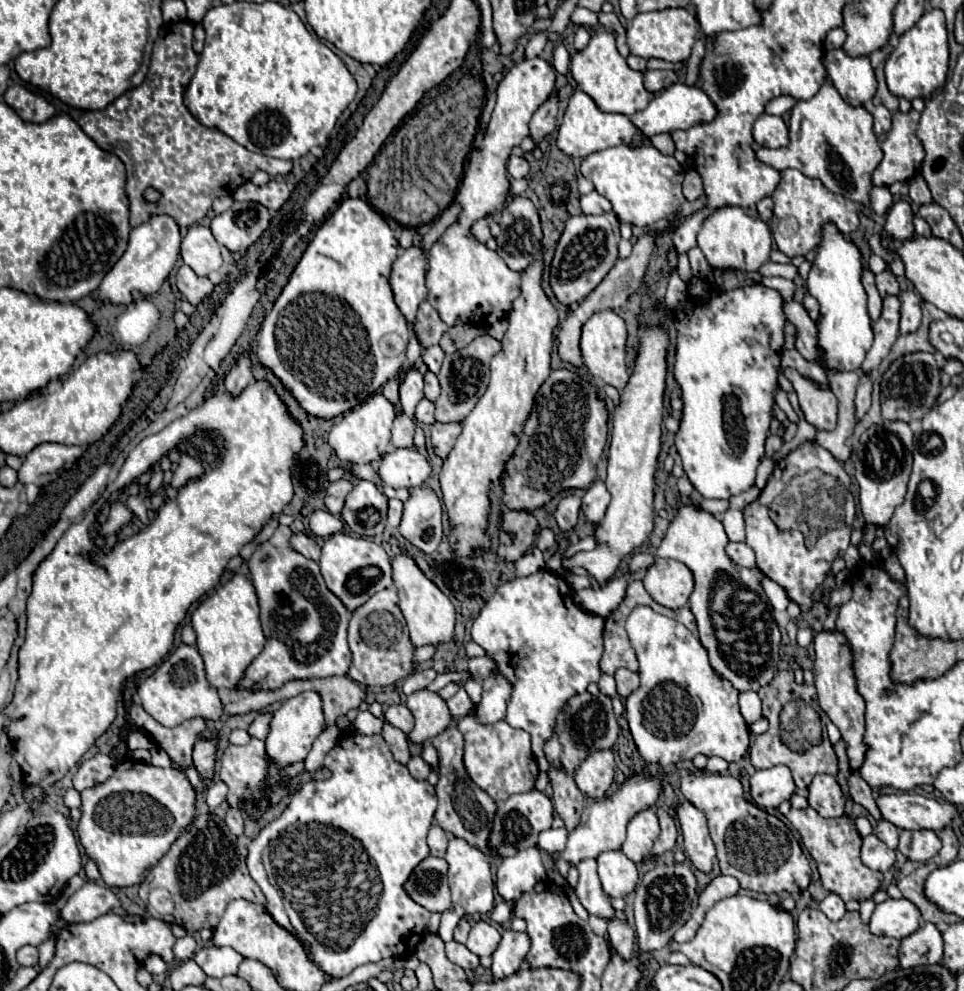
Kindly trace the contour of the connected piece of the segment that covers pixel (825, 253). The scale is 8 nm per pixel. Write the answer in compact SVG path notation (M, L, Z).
M825 225L823 229L823 241L817 247L817 257L813 261L813 267L807 277L807 291L819 301L819 319L817 319L817 347L821 349L819 353L819 365L825 371L857 371L865 359L865 353L869 351L873 343L873 329L871 329L871 319L867 313L867 293L861 285L861 253L859 249L835 229L835 225Z

